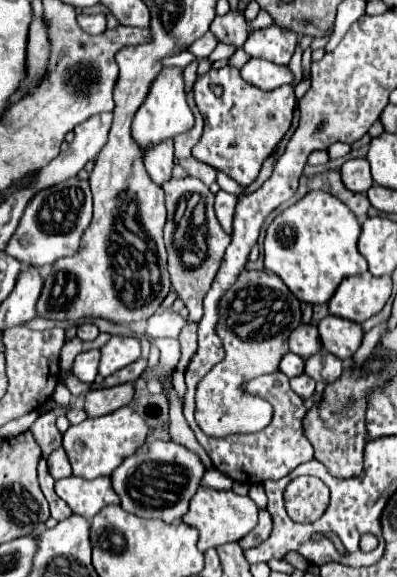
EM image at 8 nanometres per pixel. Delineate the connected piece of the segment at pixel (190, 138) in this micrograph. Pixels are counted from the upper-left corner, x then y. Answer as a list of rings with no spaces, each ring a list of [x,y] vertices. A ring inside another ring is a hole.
[[[188,93],[188,105],[190,105],[190,109],[194,111],[196,121],[194,121],[194,127],[192,127],[190,131],[186,131],[186,135],[176,135],[176,137],[174,137],[174,149],[176,149],[174,155],[176,155],[176,159],[190,157],[190,149],[198,143],[198,139],[200,139],[200,135],[202,135],[202,127],[204,127],[202,115],[198,113],[198,109],[196,109],[196,105],[194,105],[192,93]]]

